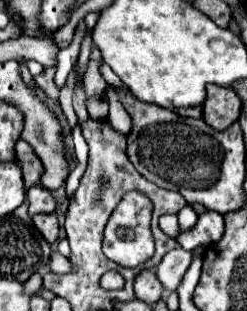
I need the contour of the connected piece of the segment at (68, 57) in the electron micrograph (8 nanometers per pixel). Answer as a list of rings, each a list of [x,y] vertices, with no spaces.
[[[81,19],[81,21],[79,21],[79,25],[77,25],[77,29],[75,29],[75,35],[73,35],[71,45],[69,45],[69,47],[65,47],[65,49],[61,49],[61,51],[59,51],[59,57],[57,57],[57,59],[59,59],[59,63],[57,63],[55,83],[57,83],[59,87],[65,83],[67,75],[71,73],[73,63],[77,61],[79,47],[81,47],[81,43],[83,43],[83,39],[85,39],[85,35],[87,35],[87,23],[85,23],[85,19]]]

